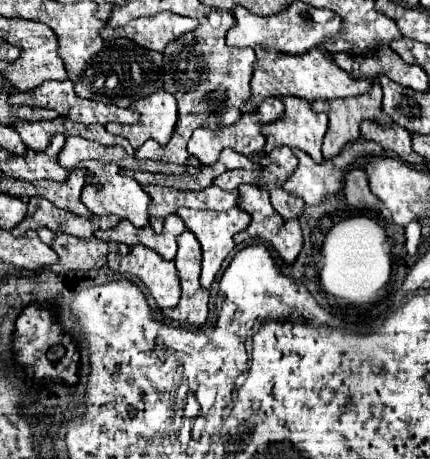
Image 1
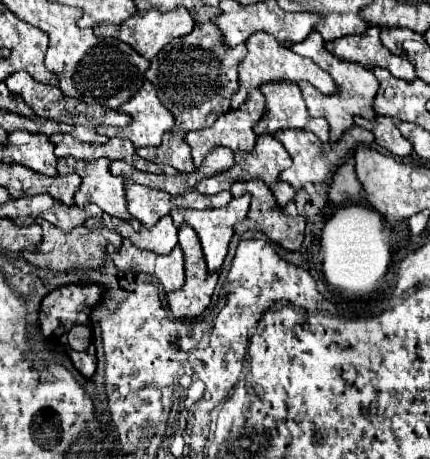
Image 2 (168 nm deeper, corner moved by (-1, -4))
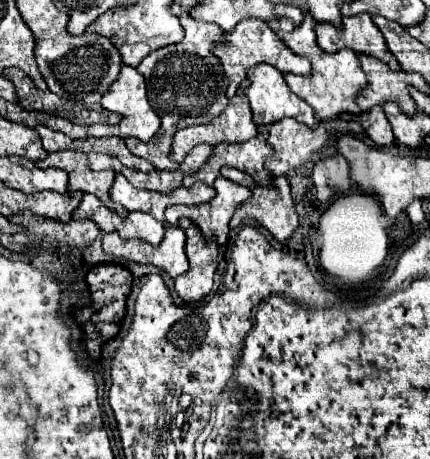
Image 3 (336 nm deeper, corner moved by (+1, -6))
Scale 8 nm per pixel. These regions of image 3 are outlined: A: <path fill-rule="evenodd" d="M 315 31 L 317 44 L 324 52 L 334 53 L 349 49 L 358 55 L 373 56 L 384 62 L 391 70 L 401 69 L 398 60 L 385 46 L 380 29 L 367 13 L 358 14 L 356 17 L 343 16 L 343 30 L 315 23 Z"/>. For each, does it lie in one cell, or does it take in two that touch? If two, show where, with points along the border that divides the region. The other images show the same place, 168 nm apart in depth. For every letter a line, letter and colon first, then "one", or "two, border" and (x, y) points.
A: one

